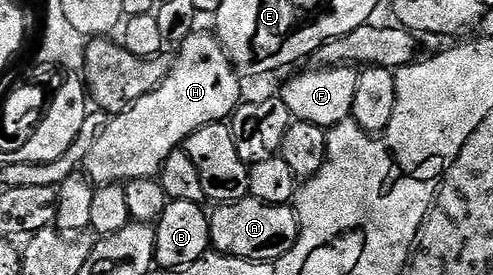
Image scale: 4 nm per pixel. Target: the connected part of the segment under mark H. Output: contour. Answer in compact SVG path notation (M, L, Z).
M194 32L186 42L180 43L178 50L181 51L175 54L173 68L159 88L135 100L135 104L128 106L122 114L110 117L99 140L95 140L91 152L85 158L83 170L94 187L124 184L140 178L157 178L173 150L184 147L185 141L195 131L204 126L210 126L212 122L225 122L237 109L243 98L242 79L233 69L233 62L222 48L220 40L212 33L201 33Z

